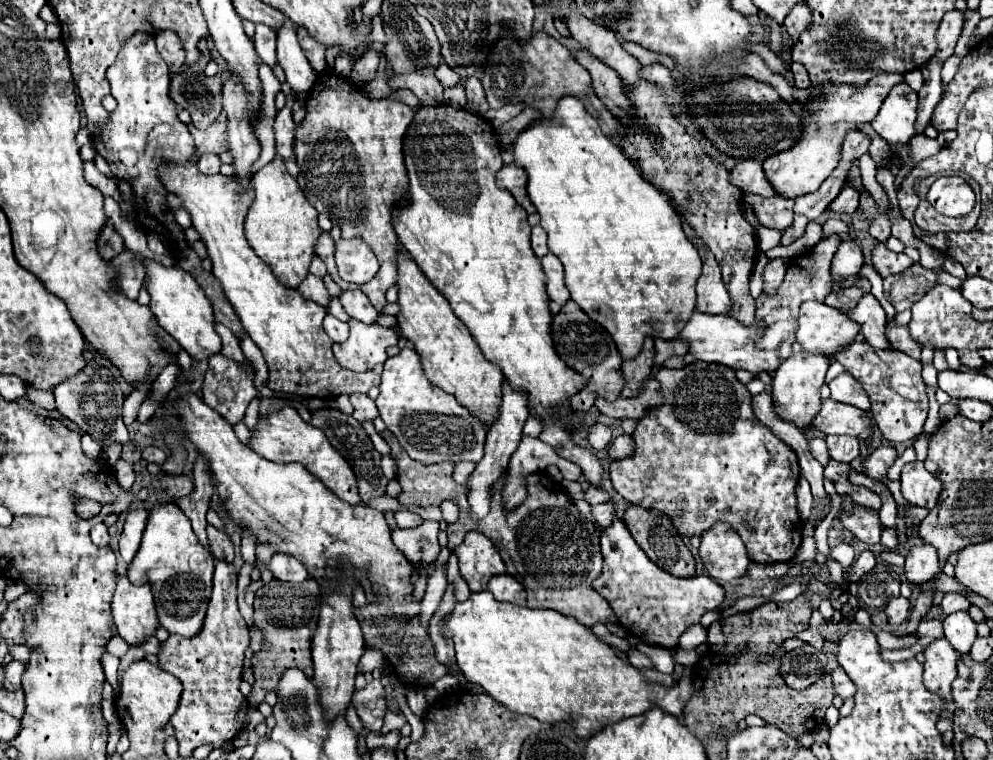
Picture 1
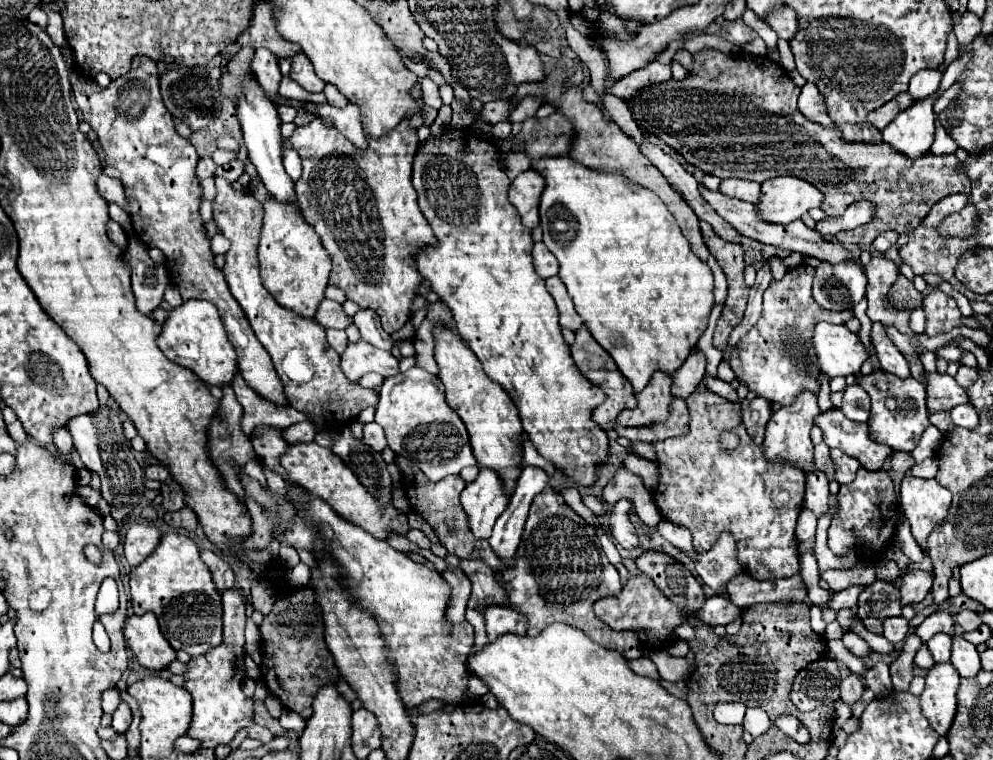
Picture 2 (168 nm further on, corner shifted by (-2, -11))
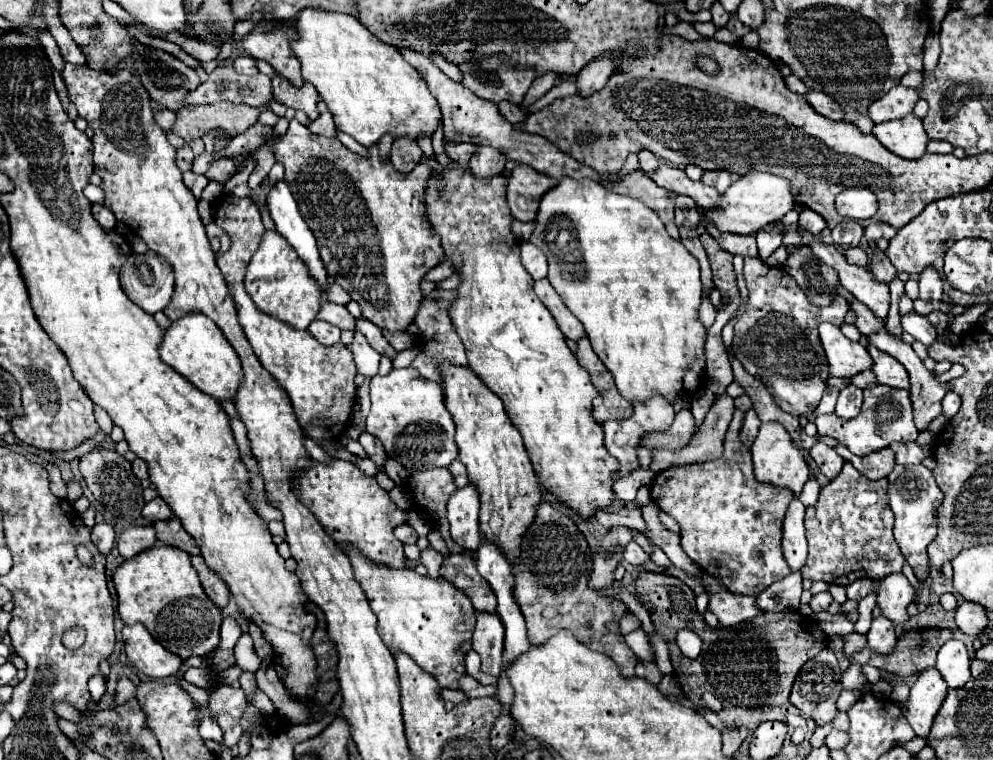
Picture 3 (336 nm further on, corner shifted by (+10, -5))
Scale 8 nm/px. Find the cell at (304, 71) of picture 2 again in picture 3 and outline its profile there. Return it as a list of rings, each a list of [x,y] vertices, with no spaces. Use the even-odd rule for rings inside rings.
[[[275,75],[271,79],[271,89],[273,89],[273,97],[277,103],[303,111],[311,121],[315,121],[319,117],[319,111],[317,111],[319,93],[313,89],[313,85],[305,83],[305,87],[297,89],[297,87],[289,85],[281,75]]]

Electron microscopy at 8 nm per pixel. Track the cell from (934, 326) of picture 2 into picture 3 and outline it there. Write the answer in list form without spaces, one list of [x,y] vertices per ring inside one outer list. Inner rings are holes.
[[[923,269],[921,271],[921,279],[919,279],[919,293],[921,299],[925,301],[939,301],[943,295],[943,281],[937,269]]]

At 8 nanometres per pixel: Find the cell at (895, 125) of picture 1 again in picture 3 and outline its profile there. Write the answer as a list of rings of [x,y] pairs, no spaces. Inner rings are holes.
[[[915,115],[889,123],[879,123],[873,127],[873,135],[881,141],[883,147],[887,147],[891,153],[903,159],[923,157],[925,147],[929,143],[923,123]]]

